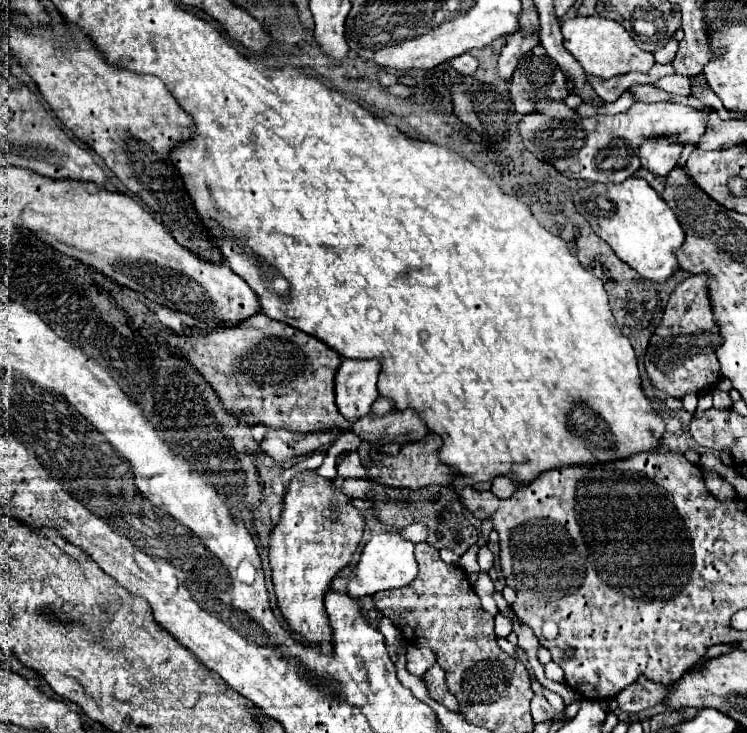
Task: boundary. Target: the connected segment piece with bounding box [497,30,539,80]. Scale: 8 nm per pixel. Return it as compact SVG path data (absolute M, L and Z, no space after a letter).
M523 30L507 36L507 44L501 50L499 62L497 62L497 70L501 74L501 78L509 80L519 64L519 60L525 56L525 52L529 52L531 48L535 48L535 44L539 44L539 36L537 34L527 34Z

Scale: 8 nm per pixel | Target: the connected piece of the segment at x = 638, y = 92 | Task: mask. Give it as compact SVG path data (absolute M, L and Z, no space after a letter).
M641 84L641 86L633 86L631 88L635 92L636 101L641 102L661 102L661 100L669 100L669 94L651 86L651 84Z

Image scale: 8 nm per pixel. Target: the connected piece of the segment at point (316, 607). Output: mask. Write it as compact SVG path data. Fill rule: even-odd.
M303 470L301 474L293 476L285 498L283 498L283 508L279 522L273 526L271 536L269 536L269 560L271 560L271 570L273 570L273 586L275 586L275 596L277 604L289 622L289 626L303 634L307 642L329 642L331 640L331 628L325 612L325 594L331 588L331 582L339 572L349 566L365 530L365 516L359 508L351 504L353 498L343 496L333 484L333 480L319 476L315 470Z

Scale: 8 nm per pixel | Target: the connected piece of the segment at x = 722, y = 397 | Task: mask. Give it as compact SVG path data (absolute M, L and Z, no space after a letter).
M713 390L713 408L717 408L717 410L729 410L731 408L729 392L725 392L725 390Z

